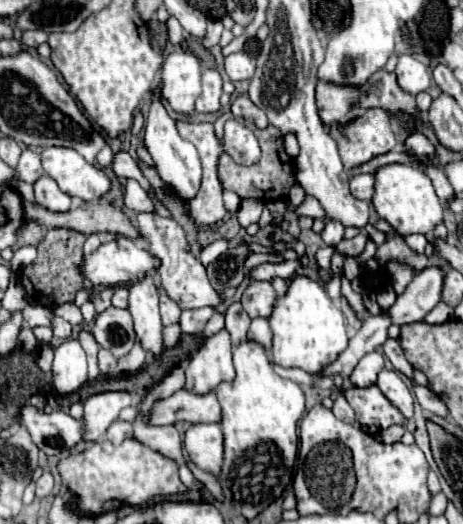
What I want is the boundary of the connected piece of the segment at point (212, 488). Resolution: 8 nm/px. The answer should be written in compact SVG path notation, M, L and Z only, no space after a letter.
M186 462L188 464L188 468L194 472L194 476L198 478L198 480L202 480L204 484L206 484L206 488L208 488L208 492L218 500L218 502L222 502L222 488L220 488L220 484L218 484L218 480L212 476L212 474L208 474L208 472L204 472L204 470L200 470L198 466L194 466L194 462Z

